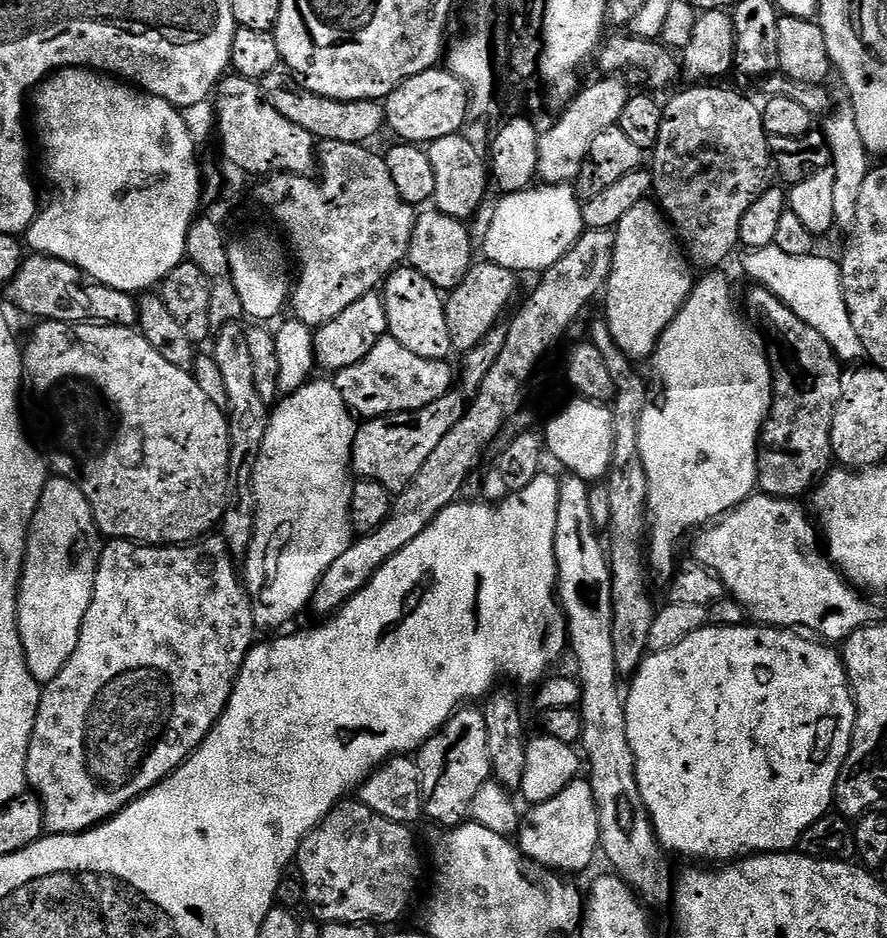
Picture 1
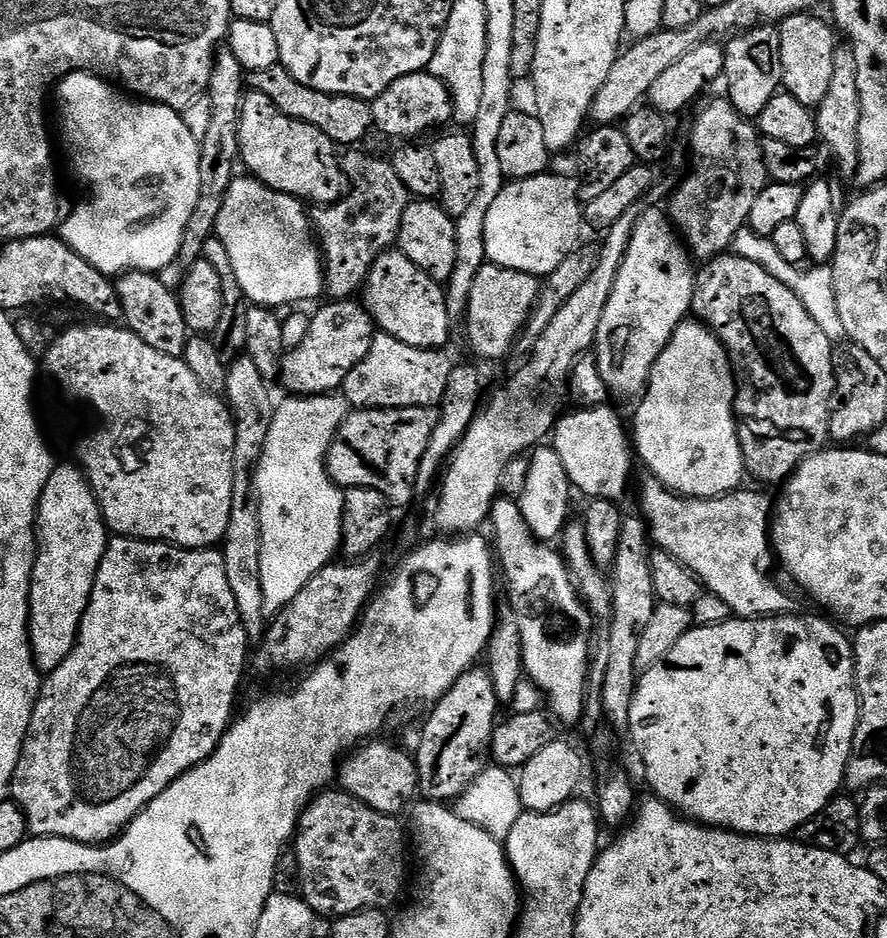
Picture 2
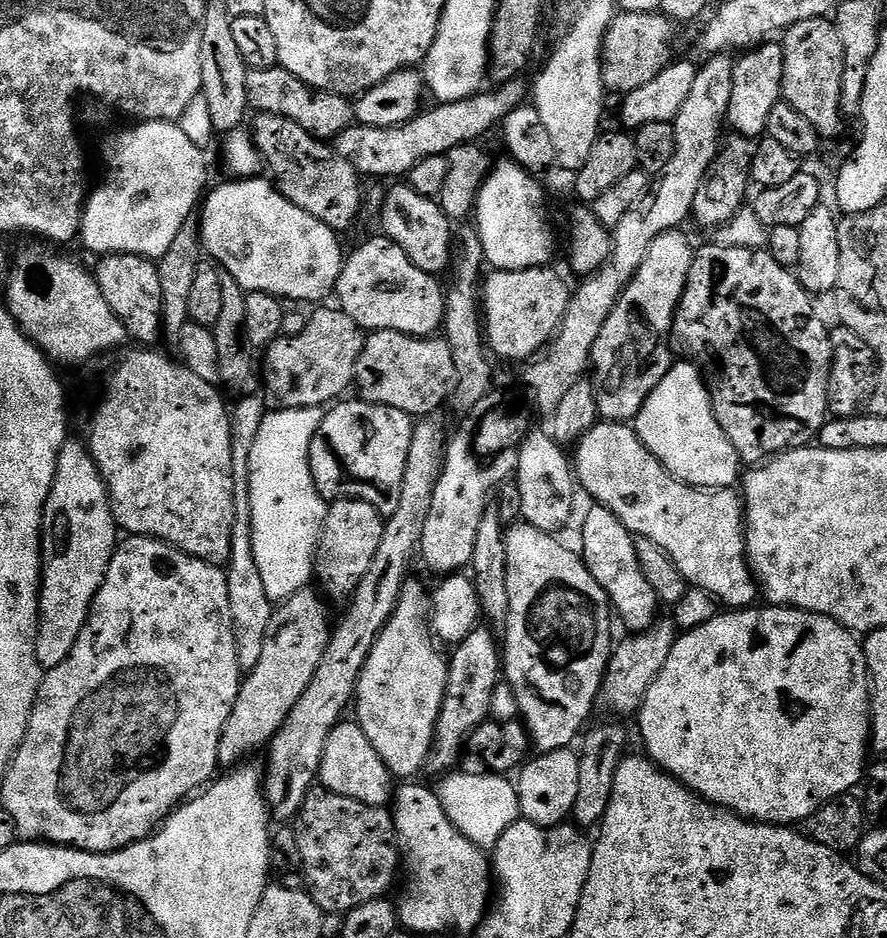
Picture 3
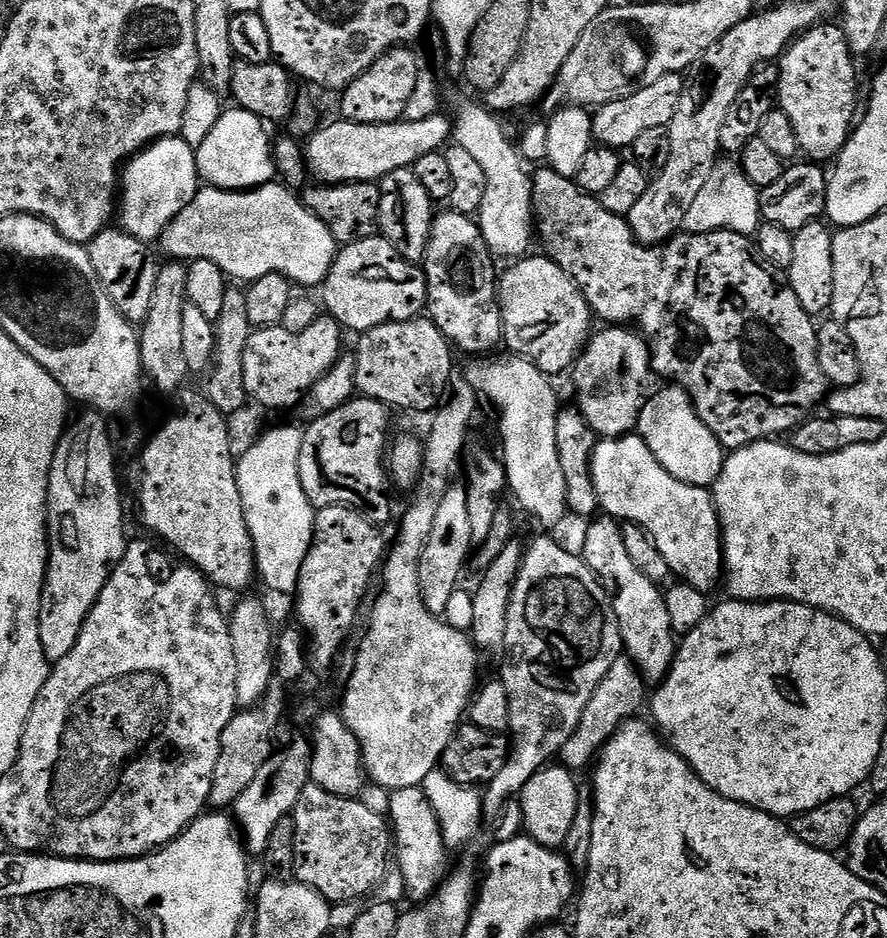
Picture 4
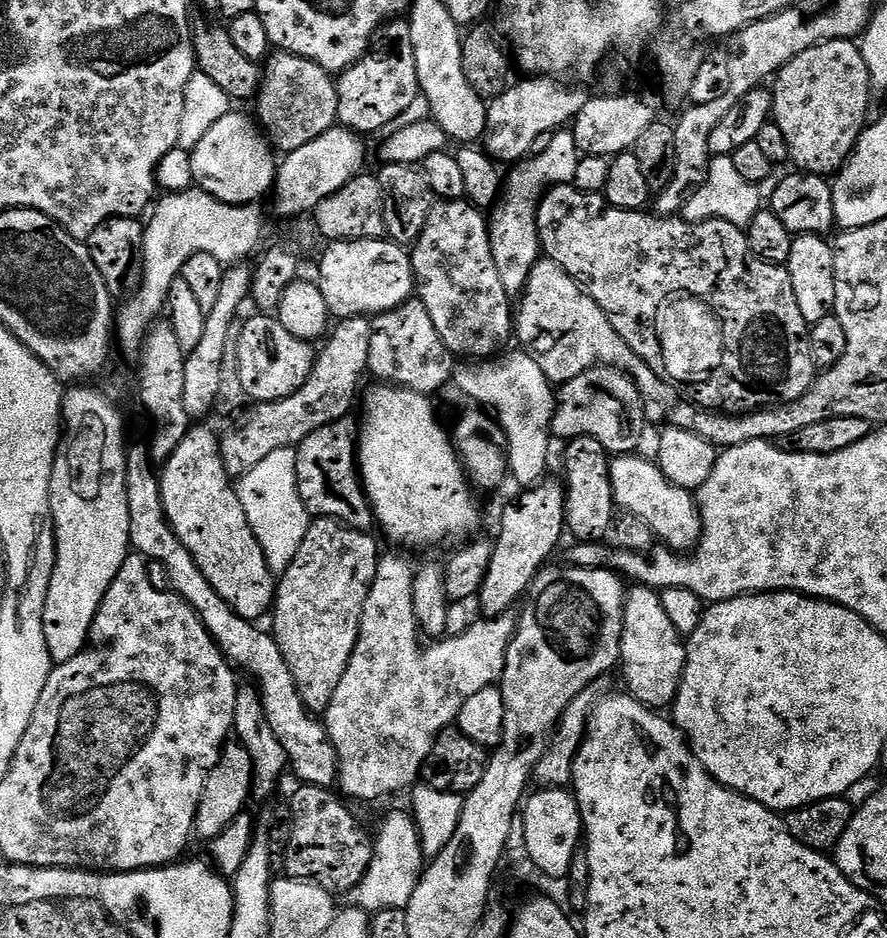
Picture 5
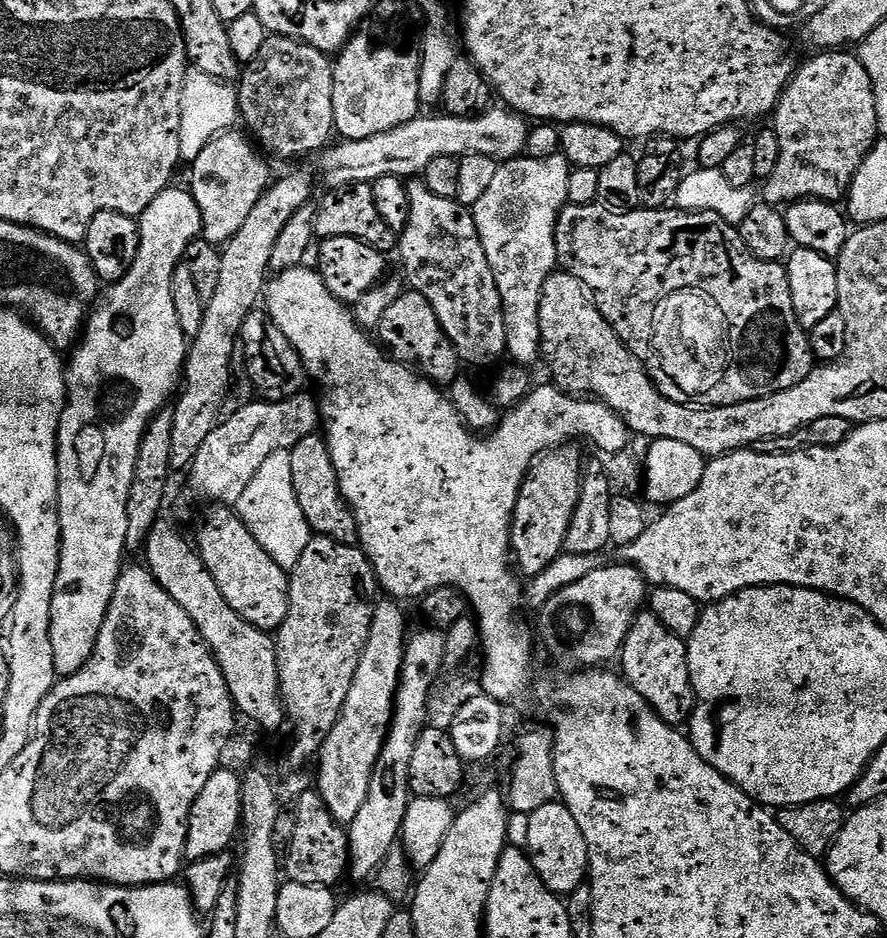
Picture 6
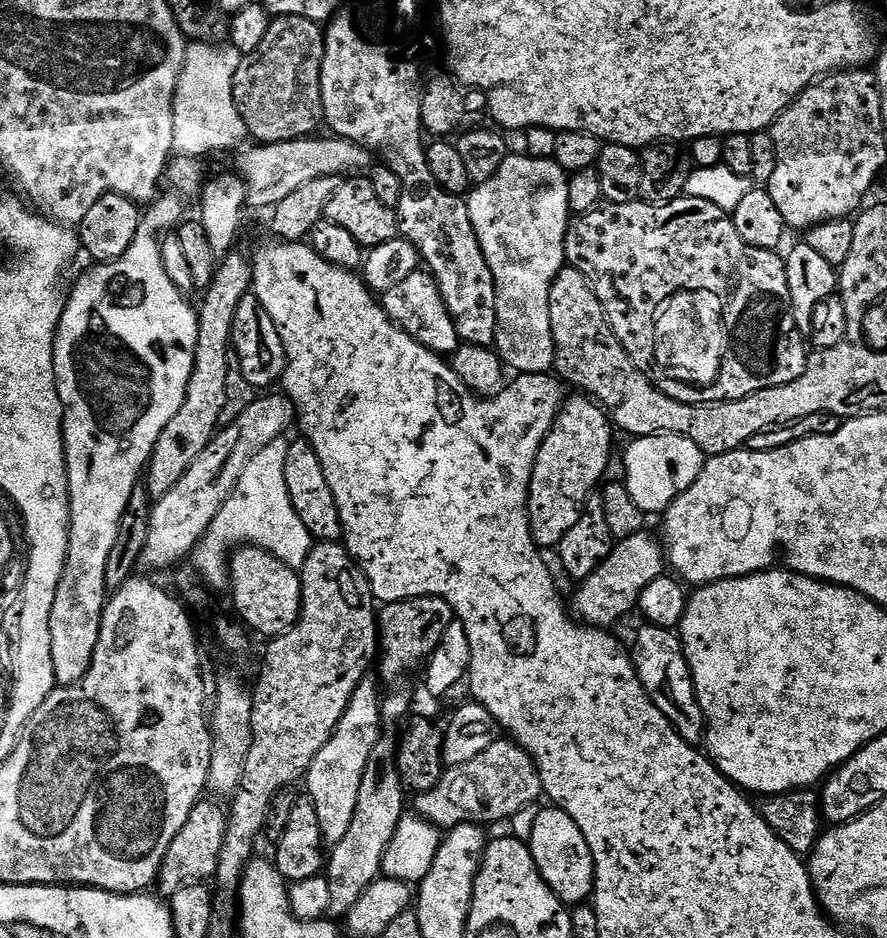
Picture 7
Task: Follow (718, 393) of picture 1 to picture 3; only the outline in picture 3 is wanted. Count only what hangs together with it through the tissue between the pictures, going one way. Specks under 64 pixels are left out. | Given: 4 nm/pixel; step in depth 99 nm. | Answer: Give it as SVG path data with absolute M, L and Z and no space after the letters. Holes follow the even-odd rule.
M676 364L661 380L659 377L655 381L652 393L640 407L634 427L636 435L648 447L650 454L658 458L658 462L670 475L684 484L691 484L694 488L732 488L735 480L737 483L741 477L740 455L734 450L730 438L726 438L722 426L718 426L705 377L690 364Z

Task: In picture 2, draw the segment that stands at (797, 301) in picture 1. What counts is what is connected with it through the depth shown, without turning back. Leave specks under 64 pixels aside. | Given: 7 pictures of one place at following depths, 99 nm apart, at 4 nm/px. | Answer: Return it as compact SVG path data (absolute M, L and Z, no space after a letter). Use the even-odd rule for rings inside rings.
M747 226L741 227L735 234L730 250L733 255L758 263L764 267L768 274L773 274L774 278L778 278L778 282L790 286L790 290L794 290L794 294L798 294L802 306L806 306L810 318L814 318L814 322L818 322L818 326L822 326L822 330L826 330L826 334L831 340L840 342L845 339L842 318L838 315L838 302L836 301L831 267L812 266L809 267L809 272L800 272L804 270L784 261L783 257L779 257L778 250L775 249L769 237L760 236Z

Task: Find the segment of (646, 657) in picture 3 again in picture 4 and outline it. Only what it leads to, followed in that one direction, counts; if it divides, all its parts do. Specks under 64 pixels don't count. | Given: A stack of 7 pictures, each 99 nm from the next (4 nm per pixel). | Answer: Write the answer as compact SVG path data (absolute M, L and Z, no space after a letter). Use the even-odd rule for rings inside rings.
M618 658L610 670L606 670L606 678L598 682L598 686L592 692L590 702L586 702L586 710L582 710L582 718L570 734L566 746L562 746L558 757L559 763L573 774L580 774L580 771L591 765L599 757L608 739L613 736L627 720L633 719L640 707L645 707L646 683L640 675L639 670L628 658ZM592 760L592 761L591 761Z

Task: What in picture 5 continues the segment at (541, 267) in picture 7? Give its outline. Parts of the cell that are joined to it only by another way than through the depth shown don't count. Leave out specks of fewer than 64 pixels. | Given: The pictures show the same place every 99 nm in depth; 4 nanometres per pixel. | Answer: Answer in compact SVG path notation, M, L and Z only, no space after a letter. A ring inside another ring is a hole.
M557 130L552 133L552 141L547 150L519 161L509 176L507 173L499 201L490 212L488 233L494 254L494 266L498 266L498 278L502 278L502 286L506 286L509 297L519 297L530 278L532 268L542 259L536 221L536 209L540 207L540 200L548 189L555 188L558 184L572 184L581 155L572 131Z

